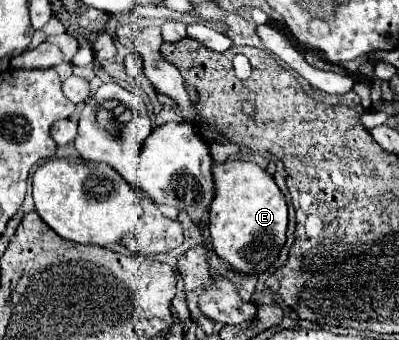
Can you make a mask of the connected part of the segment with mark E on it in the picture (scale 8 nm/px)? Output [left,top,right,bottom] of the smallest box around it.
[210,160,286,274]

